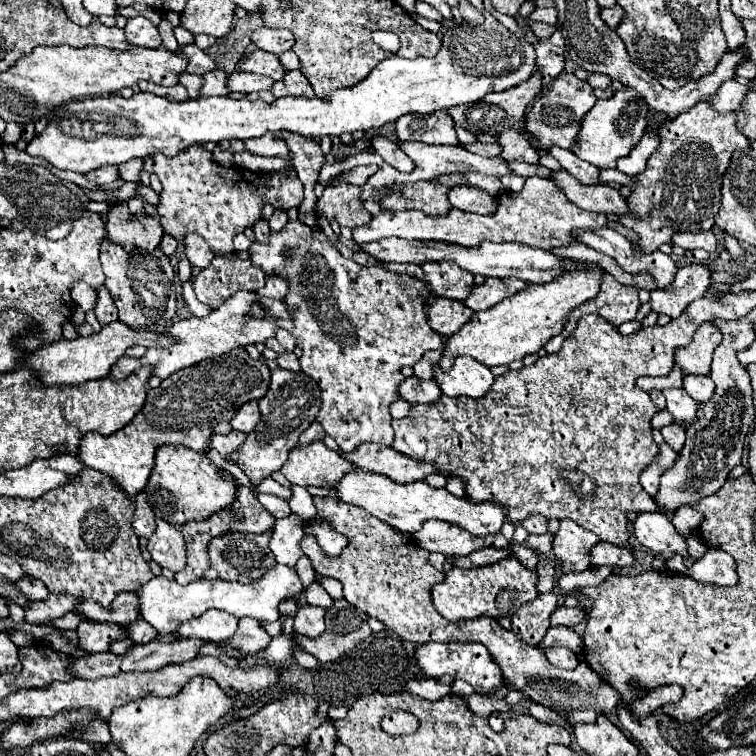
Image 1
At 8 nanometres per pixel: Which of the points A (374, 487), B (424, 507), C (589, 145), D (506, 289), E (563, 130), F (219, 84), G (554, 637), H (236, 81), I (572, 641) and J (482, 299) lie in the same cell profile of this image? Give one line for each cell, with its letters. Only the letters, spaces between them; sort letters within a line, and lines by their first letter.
A B
C
D J
E
F
G I
H

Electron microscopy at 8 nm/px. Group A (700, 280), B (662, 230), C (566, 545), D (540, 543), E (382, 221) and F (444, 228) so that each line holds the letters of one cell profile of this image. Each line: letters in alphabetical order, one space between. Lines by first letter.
A
B
C
D
E F

